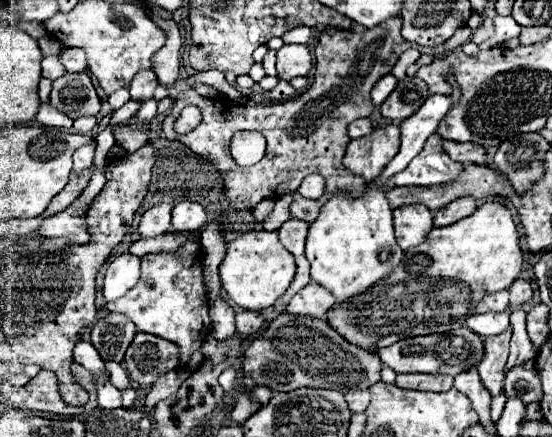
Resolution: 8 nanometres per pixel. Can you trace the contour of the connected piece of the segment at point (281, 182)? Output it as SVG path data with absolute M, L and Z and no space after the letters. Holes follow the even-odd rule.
M399 18L387 20L387 24L379 24L379 28L371 28L363 34L355 34L351 30L337 30L335 34L323 32L319 38L319 44L315 48L315 64L317 64L315 80L307 92L303 92L283 104L241 106L241 104L233 104L227 100L203 98L201 94L197 94L195 90L189 88L173 100L171 113L163 120L161 132L169 140L183 142L195 154L209 158L215 164L215 168L219 168L227 176L227 180L225 180L227 200L231 202L231 208L235 208L235 210L251 210L257 202L261 202L265 198L271 198L271 196L279 198L289 190L295 192L299 188L299 184L303 182L303 178L313 172L325 176L327 188L325 188L325 194L321 196L321 200L309 200L301 194L295 194L293 204L289 208L293 218L299 218L299 220L305 220L311 224L319 216L321 206L335 194L343 192L353 198L353 196L363 196L367 190L367 182L363 178L343 170L341 158L351 140L347 134L347 126L357 118L371 116L371 112L375 108L369 98L369 92L375 86L375 82L391 72L399 54L405 52L407 48L417 48L421 54L445 56L451 50L455 50L457 46L463 46L469 40L469 36L471 36L471 30L467 26L461 26L443 44L439 44L435 48L425 48L419 44L411 44L401 36ZM187 104L195 104L201 110L203 122L191 134L175 134L173 122L179 117L181 108ZM241 130L249 130L249 132L255 130L267 138L265 156L255 166L249 166L249 168L237 166L237 162L233 160L233 156L229 152L229 142L231 142L233 134L237 134Z

